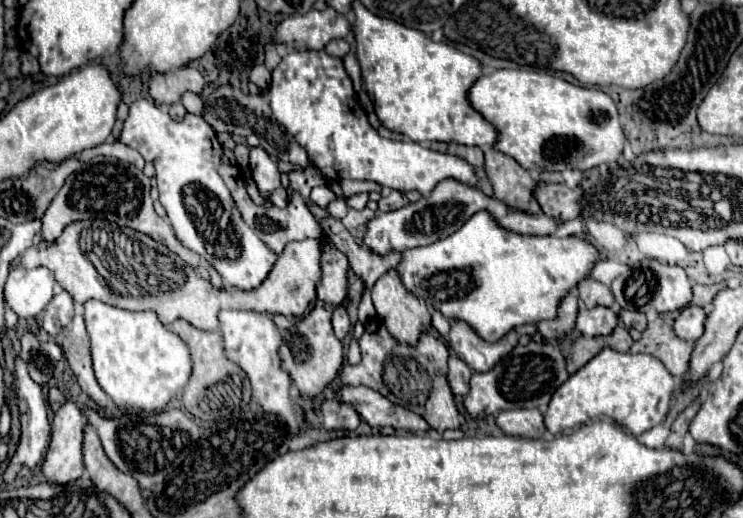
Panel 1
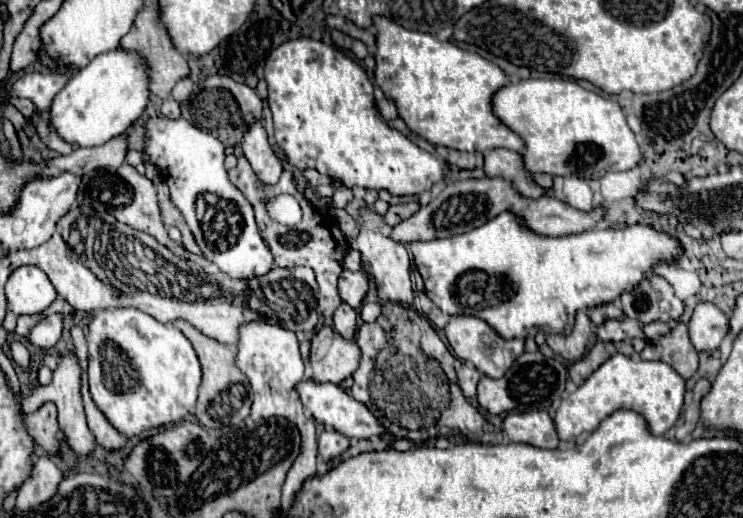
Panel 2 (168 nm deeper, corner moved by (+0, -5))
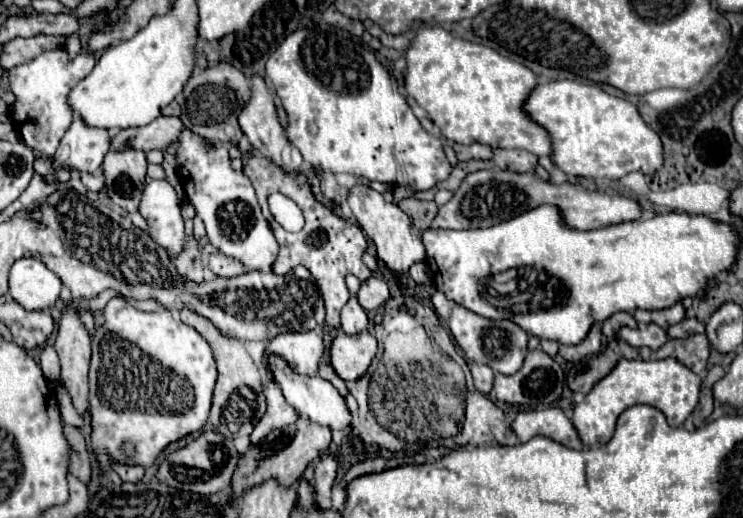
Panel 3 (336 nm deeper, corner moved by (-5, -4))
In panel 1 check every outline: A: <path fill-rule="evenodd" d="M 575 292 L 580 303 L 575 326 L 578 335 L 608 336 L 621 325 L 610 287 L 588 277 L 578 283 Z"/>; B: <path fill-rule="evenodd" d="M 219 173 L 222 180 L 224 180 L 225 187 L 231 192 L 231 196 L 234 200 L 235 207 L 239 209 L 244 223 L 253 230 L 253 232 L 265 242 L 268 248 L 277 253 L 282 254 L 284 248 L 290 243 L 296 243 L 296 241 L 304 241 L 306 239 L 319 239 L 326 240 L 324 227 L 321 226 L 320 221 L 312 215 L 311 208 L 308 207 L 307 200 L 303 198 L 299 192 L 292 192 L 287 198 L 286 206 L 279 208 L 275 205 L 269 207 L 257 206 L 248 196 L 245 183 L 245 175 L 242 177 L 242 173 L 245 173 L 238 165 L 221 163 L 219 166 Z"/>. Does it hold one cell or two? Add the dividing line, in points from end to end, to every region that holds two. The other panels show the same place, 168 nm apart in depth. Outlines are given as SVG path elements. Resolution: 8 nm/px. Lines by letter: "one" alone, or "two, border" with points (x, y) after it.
A: two, border (580, 304), (589, 308), (596, 305), (612, 306), (615, 308)
B: one

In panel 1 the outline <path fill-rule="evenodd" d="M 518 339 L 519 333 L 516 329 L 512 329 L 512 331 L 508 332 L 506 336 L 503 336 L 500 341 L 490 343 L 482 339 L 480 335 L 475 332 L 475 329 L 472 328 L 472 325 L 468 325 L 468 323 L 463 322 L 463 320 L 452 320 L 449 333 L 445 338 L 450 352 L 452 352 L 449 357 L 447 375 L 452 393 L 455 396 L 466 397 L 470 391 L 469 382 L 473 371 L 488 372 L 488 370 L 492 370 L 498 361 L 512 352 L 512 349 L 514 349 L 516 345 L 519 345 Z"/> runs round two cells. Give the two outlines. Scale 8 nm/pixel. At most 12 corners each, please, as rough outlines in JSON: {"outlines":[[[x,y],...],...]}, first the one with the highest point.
{"outlines":[[[452,320],[445,338],[473,371],[488,372],[518,344],[516,329],[490,343]],[[450,354],[447,378],[455,396],[466,397],[473,369]]]}

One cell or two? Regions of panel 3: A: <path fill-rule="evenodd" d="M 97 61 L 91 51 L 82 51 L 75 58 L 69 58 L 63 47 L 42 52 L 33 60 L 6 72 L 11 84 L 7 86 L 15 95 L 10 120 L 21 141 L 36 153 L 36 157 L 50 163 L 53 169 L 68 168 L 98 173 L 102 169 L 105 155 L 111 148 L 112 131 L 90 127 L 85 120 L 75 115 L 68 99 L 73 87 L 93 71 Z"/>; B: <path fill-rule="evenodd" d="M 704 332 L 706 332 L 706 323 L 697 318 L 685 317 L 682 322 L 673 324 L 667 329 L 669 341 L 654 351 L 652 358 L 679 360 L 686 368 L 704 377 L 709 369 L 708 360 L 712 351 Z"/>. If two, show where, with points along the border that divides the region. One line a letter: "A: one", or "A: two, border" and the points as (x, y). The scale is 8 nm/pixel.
A: two, border (75, 115), (56, 147), (51, 164)
B: two, border (704, 333), (693, 333), (683, 338), (669, 339)

